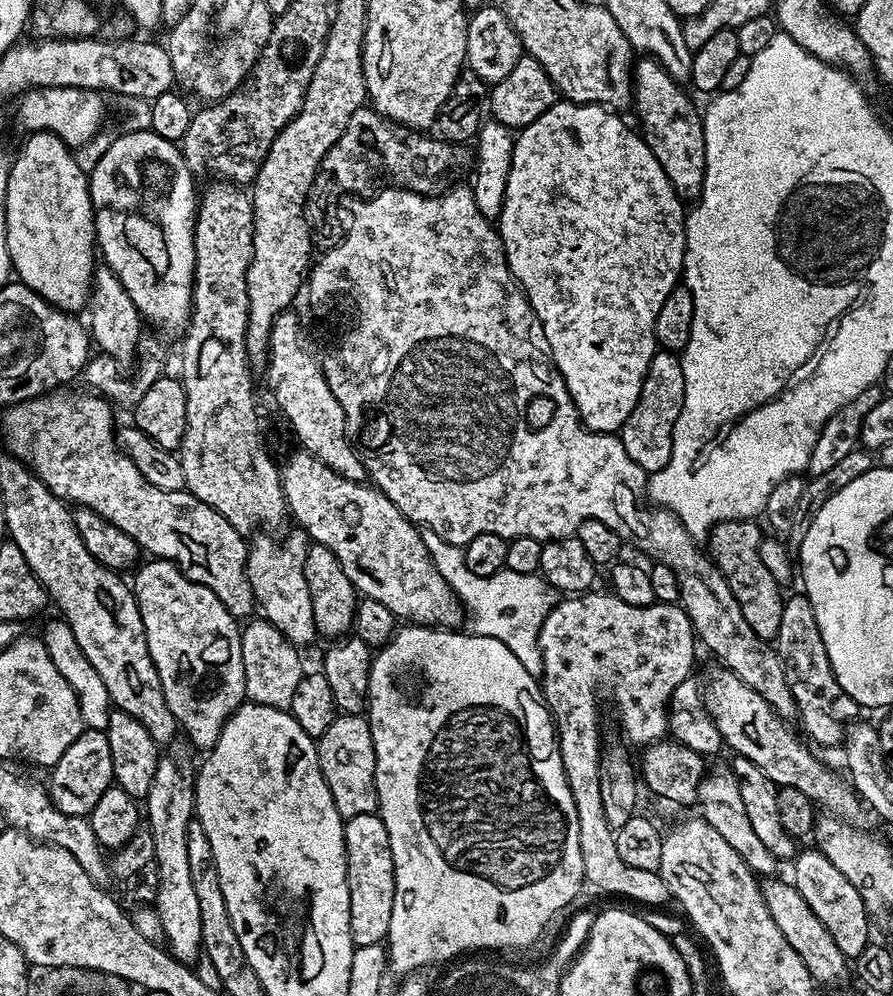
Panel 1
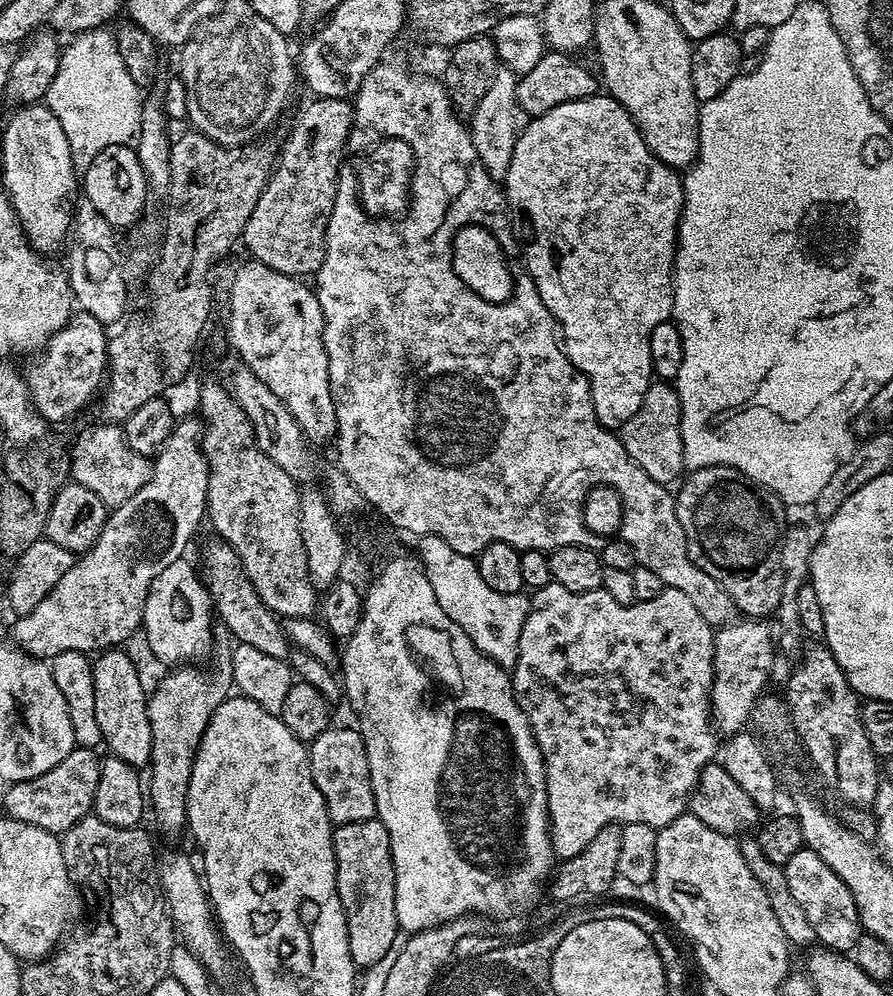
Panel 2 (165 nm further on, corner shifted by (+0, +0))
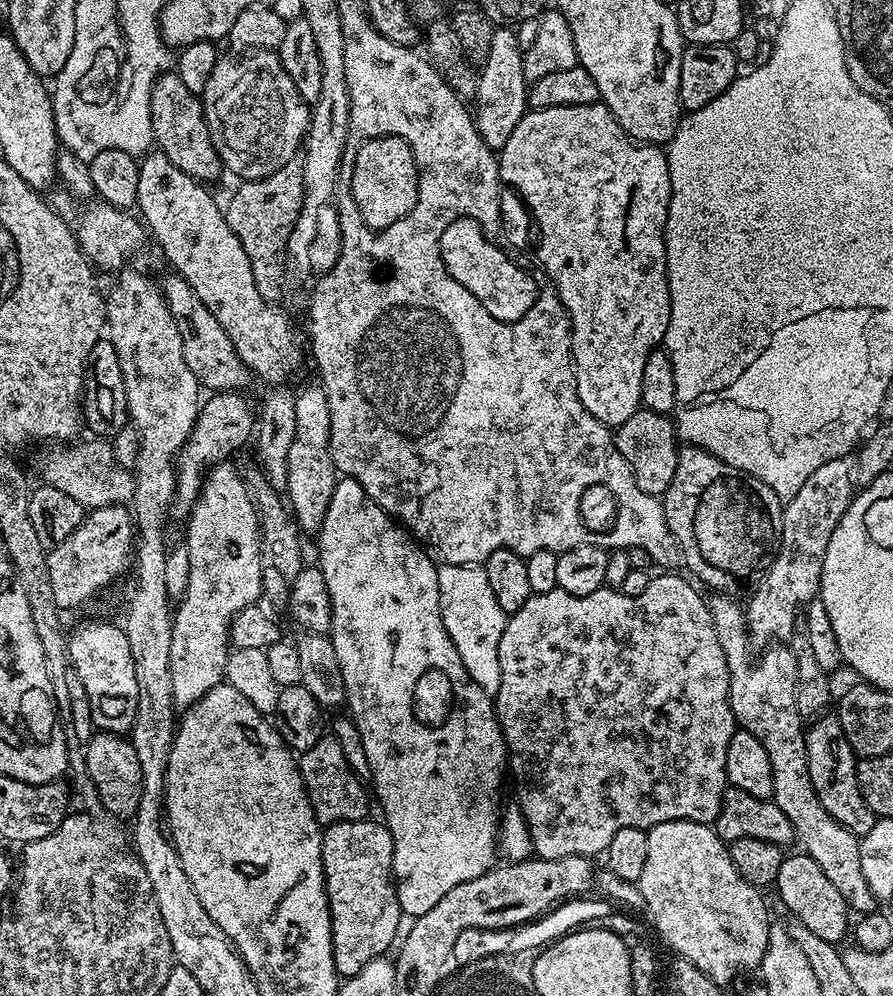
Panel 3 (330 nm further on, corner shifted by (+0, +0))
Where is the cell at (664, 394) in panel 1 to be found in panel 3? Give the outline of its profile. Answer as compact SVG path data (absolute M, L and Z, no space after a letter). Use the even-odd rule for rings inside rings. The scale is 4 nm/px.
M641 406L634 414L630 414L630 418L626 418L626 422L615 425L614 439L618 454L622 454L622 458L626 458L640 489L651 496L663 497L670 482L674 482L674 470L678 466L680 457L673 417L671 415L663 416Z

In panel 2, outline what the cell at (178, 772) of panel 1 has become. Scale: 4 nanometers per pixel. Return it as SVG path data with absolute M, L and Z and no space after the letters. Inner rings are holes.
M217 639L214 644L214 651L211 653L210 661L212 665L209 668L200 668L204 666L176 666L171 669L169 676L164 676L156 684L156 689L151 689L148 698L148 717L150 718L150 734L152 735L152 762L150 771L146 776L146 800L150 805L150 816L156 819L156 824L160 827L160 832L164 836L176 836L181 831L185 831L188 823L188 783L190 782L190 774L194 770L194 758L196 757L196 748L200 745L202 734L206 730L206 726L210 722L210 718L214 714L214 710L218 710L218 706L222 706L222 702L228 699L230 693L233 691L234 685L232 683L232 653L230 651L230 644L227 639Z

